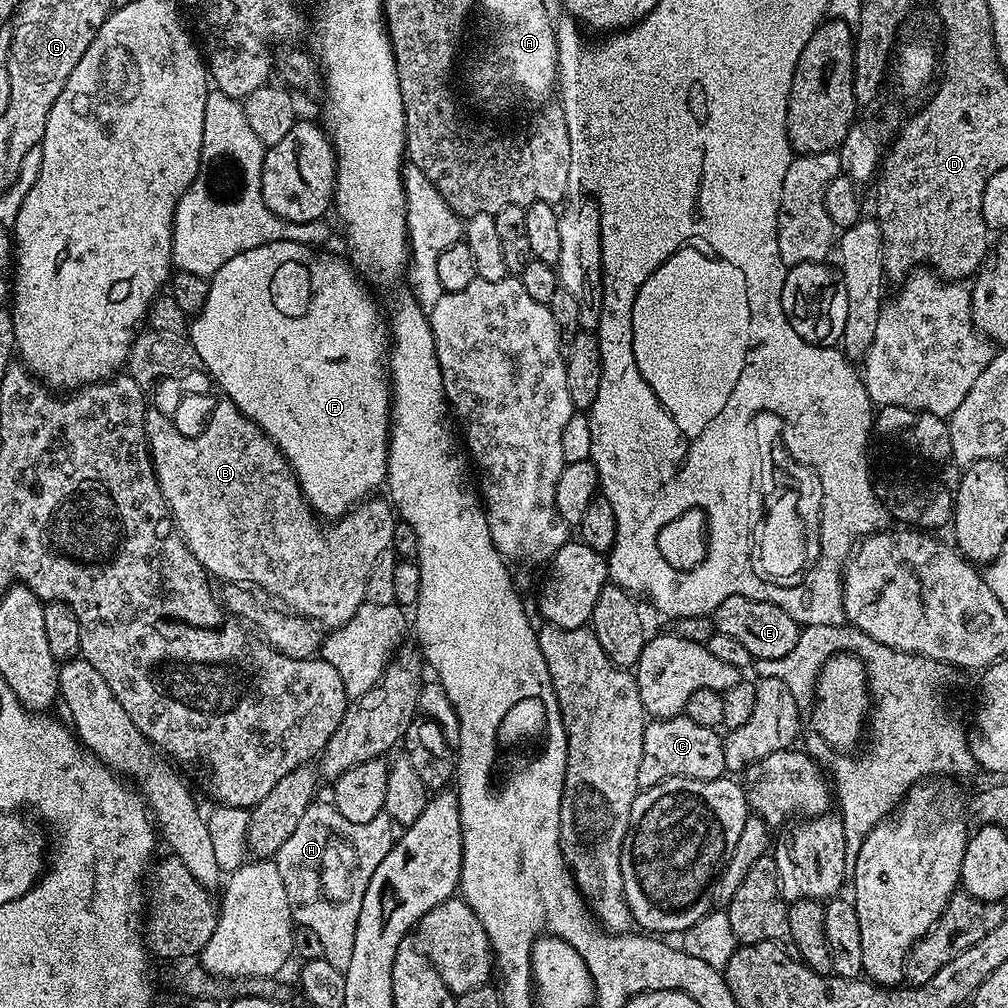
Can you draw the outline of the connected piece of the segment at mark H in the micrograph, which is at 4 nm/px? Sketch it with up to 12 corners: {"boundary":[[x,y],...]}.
{"boundary":[[308,805],[274,859],[293,921],[344,972],[387,814]]}

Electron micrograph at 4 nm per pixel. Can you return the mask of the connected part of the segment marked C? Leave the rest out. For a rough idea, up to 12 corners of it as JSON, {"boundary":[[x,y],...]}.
{"boundary":[[686,715],[649,719],[638,786],[719,780],[724,741]]}

